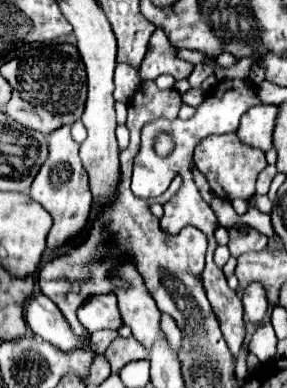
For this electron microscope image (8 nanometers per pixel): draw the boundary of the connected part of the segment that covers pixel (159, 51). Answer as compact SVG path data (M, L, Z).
M159 29L151 35L149 41L149 49L147 55L141 63L139 75L141 79L157 79L159 75L167 73L171 77L175 77L175 81L179 79L187 79L189 73L193 71L193 65L187 61L181 61L175 57L175 47L169 45L169 39L165 37L165 33L161 33Z

